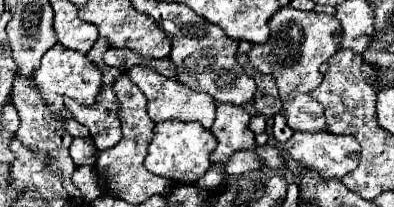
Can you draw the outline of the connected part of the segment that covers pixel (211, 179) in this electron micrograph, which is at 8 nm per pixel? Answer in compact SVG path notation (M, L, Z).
M210 168L210 170L208 170L208 172L196 182L196 186L202 186L202 188L208 188L208 190L214 190L214 188L220 186L220 182L222 182L222 174L220 174L220 170Z

